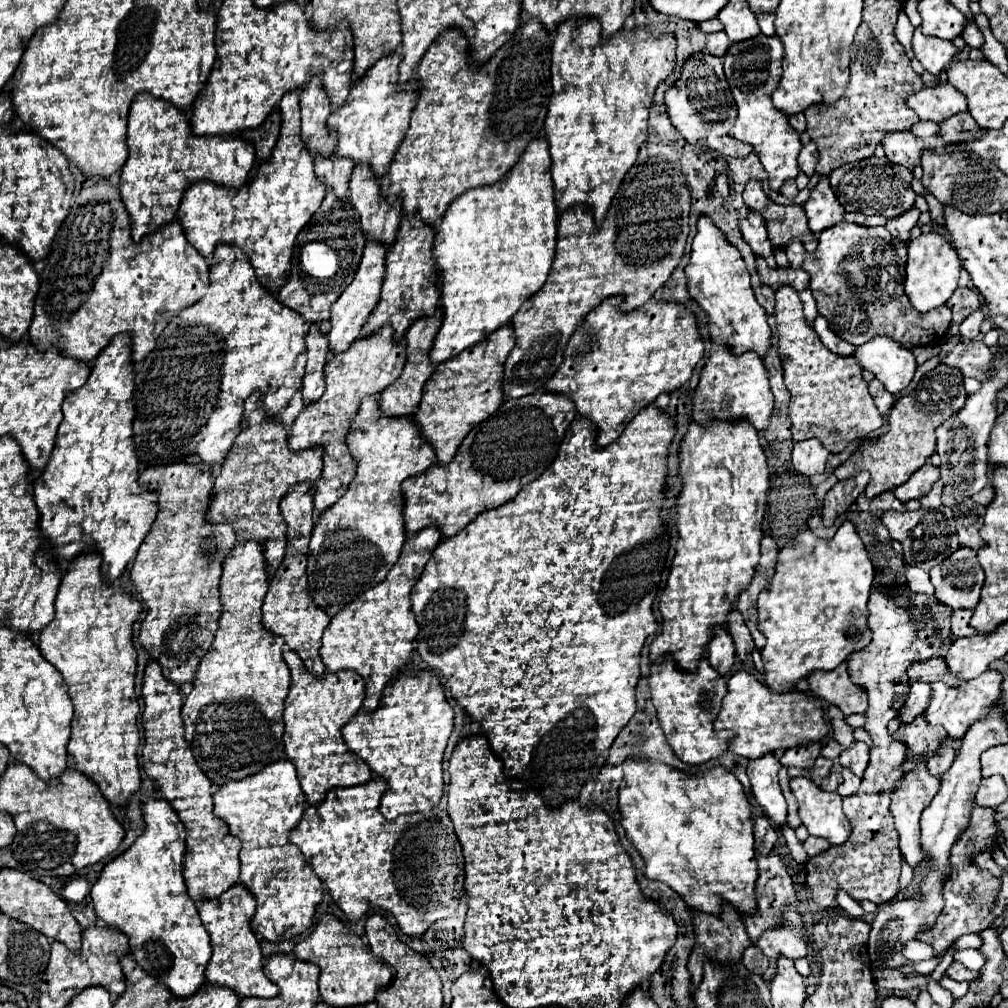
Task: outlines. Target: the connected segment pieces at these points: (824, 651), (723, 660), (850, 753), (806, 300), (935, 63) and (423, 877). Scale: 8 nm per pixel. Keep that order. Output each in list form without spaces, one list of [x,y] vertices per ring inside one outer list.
[[[843,521],[833,539],[819,539],[811,529],[797,533],[777,557],[775,573],[769,587],[759,593],[759,631],[767,637],[767,645],[761,651],[765,665],[765,685],[777,693],[789,691],[797,679],[807,677],[811,671],[829,671],[843,663],[853,651],[863,649],[871,641],[867,627],[867,599],[873,585],[875,569],[869,553],[857,535],[851,521]]]
[[[721,627],[713,629],[713,641],[709,641],[707,653],[709,653],[709,663],[721,675],[731,673],[731,665],[733,665],[733,657],[735,657],[735,645],[733,645],[731,635],[725,629],[721,629]]]
[[[855,741],[853,747],[849,747],[849,749],[845,749],[841,753],[839,763],[843,767],[849,767],[857,777],[861,777],[867,763],[869,763],[869,747],[865,743],[861,743],[861,741]]]
[[[805,287],[803,291],[799,291],[799,295],[801,295],[801,299],[803,299],[805,317],[807,317],[807,321],[813,325],[813,319],[817,317],[817,307],[815,307],[815,299],[813,299],[813,295],[811,295],[811,289]]]
[[[915,27],[913,35],[913,51],[919,63],[933,75],[941,75],[941,71],[953,61],[957,55],[957,47],[947,39],[927,37],[921,33],[919,27]]]
[[[373,777],[371,781],[363,783],[363,785],[355,785],[355,787],[335,787],[329,791],[329,795],[321,801],[321,805],[317,807],[309,807],[305,813],[303,813],[303,819],[301,823],[295,827],[295,837],[297,837],[297,847],[301,849],[301,853],[305,855],[305,859],[311,863],[313,871],[317,873],[317,877],[327,885],[333,901],[343,909],[343,913],[347,915],[347,919],[351,923],[357,923],[367,911],[375,911],[375,909],[381,909],[381,911],[389,911],[397,923],[399,923],[399,929],[409,935],[409,937],[415,937],[415,939],[421,939],[425,935],[425,931],[439,919],[445,919],[445,917],[451,917],[459,903],[461,903],[461,897],[465,895],[465,869],[463,869],[463,853],[461,853],[461,845],[453,833],[453,823],[447,815],[445,809],[437,807],[429,813],[417,813],[417,815],[403,815],[403,817],[397,817],[395,821],[387,821],[381,813],[379,813],[379,801],[383,797],[383,791],[385,791],[385,783],[381,781],[381,777]]]

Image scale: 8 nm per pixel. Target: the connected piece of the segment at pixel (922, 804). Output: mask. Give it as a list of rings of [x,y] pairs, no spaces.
[[[917,757],[915,767],[911,771],[905,771],[905,777],[897,781],[891,793],[891,815],[895,819],[895,829],[899,833],[899,849],[911,867],[917,867],[925,859],[925,853],[921,851],[921,845],[919,845],[919,815],[935,797],[937,787],[939,787],[939,779],[927,771],[925,757]]]

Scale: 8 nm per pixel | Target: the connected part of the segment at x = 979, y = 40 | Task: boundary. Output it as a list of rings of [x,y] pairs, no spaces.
[[[967,21],[967,25],[965,25],[965,29],[963,29],[963,39],[965,39],[965,43],[969,45],[969,47],[981,47],[983,45],[983,35],[981,35],[981,31],[977,29],[977,25],[975,25],[975,21]]]

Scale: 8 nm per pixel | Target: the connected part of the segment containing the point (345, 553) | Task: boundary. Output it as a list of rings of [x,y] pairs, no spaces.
[[[367,397],[361,401],[357,415],[351,421],[351,429],[347,433],[347,449],[357,463],[357,473],[349,483],[347,493],[323,511],[313,527],[309,555],[307,555],[307,581],[309,581],[309,595],[319,609],[323,609],[329,617],[337,615],[345,605],[355,601],[367,589],[379,585],[395,561],[399,559],[401,547],[405,543],[405,525],[403,525],[403,497],[401,497],[401,483],[417,473],[423,473],[427,467],[435,463],[435,453],[419,435],[417,425],[413,425],[411,417],[391,419],[379,411],[377,397]]]

